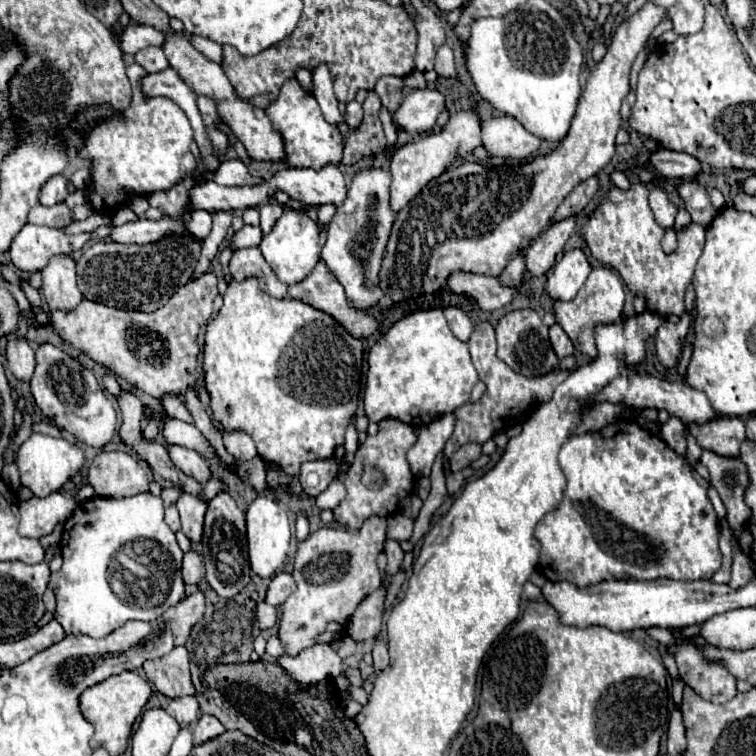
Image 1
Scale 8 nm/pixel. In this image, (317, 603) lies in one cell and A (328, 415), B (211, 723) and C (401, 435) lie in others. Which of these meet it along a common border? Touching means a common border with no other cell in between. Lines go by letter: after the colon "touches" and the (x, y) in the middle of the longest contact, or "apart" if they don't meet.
A: apart
B: apart
C: touches (368, 518)

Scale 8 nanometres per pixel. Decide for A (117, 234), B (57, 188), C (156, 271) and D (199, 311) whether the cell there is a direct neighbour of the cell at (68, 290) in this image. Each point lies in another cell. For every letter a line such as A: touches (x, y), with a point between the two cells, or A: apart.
A: apart
B: apart
C: touches (76, 281)
D: touches (67, 311)

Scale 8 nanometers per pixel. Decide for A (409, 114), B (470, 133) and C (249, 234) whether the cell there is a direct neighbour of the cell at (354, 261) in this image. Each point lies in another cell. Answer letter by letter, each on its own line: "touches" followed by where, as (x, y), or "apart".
A: apart
B: touches (389, 194)
C: apart

